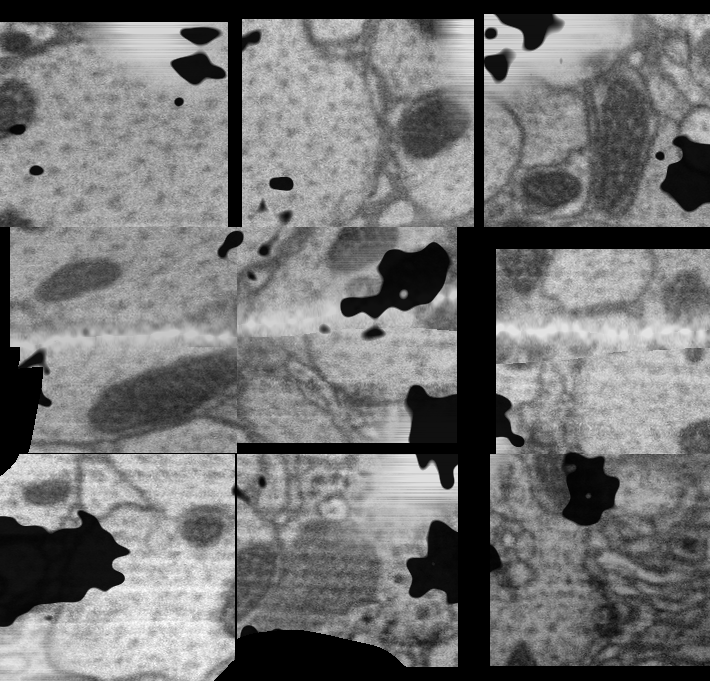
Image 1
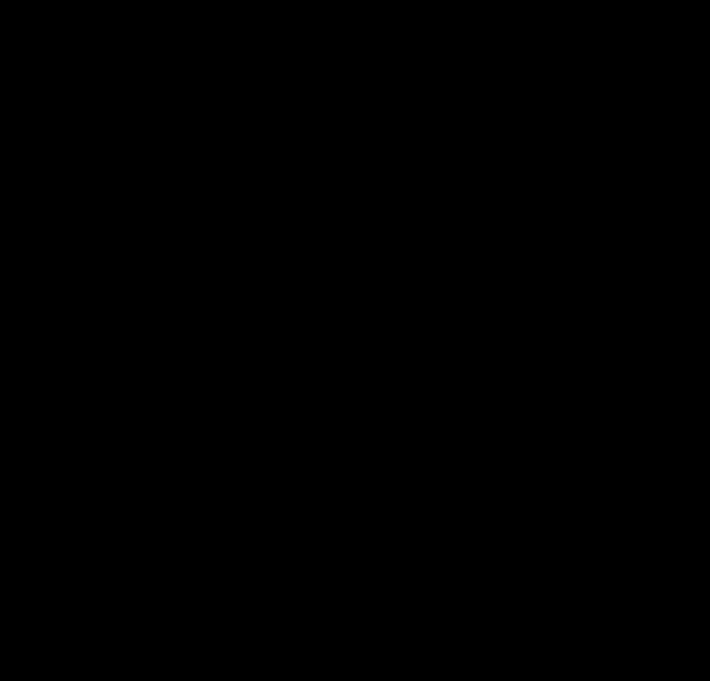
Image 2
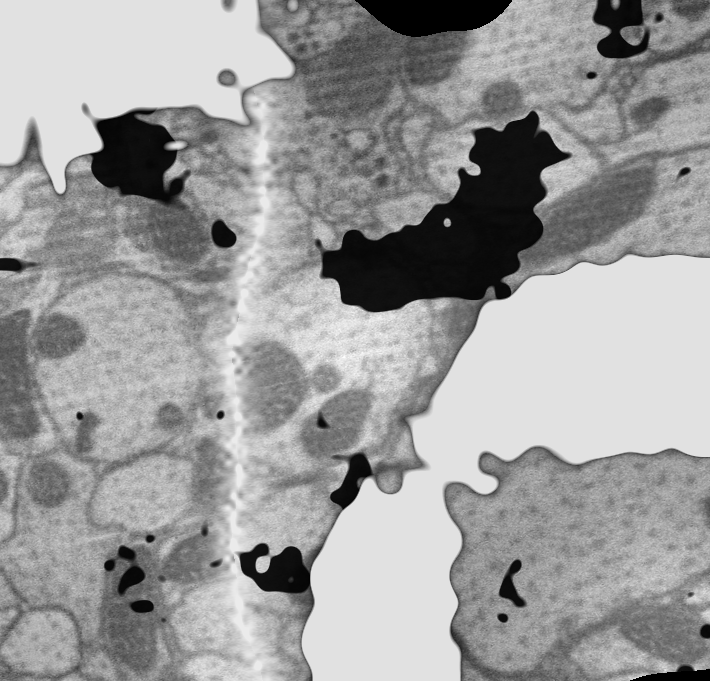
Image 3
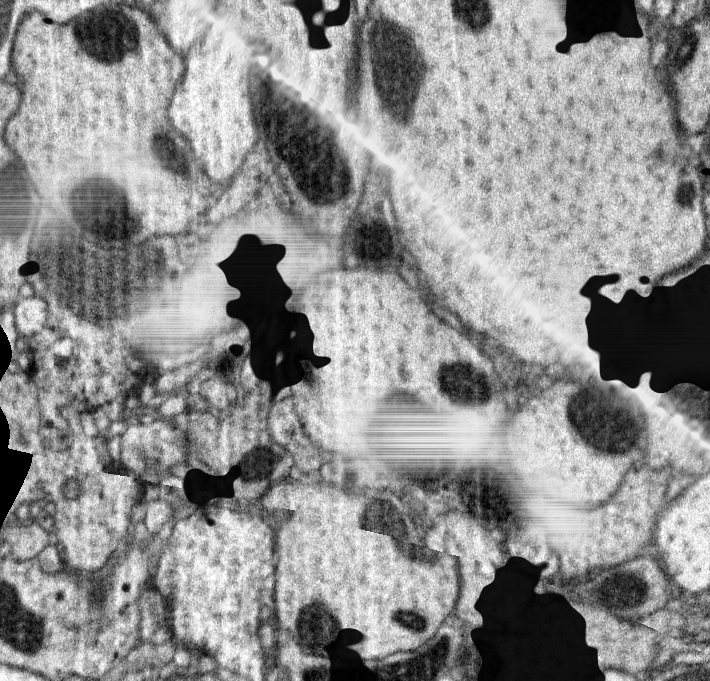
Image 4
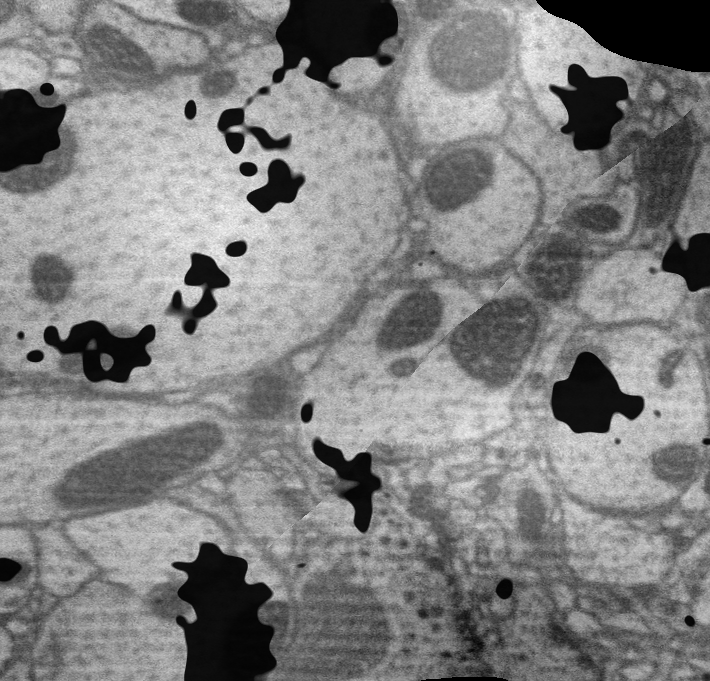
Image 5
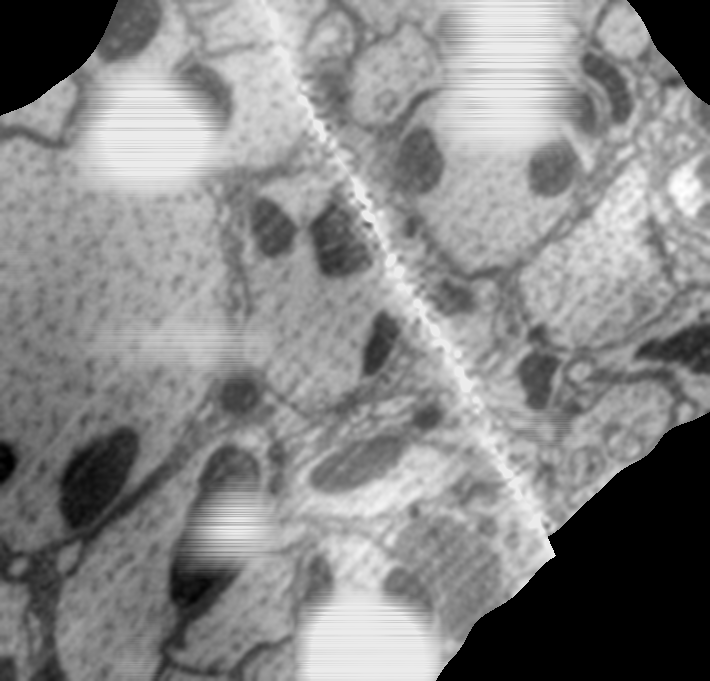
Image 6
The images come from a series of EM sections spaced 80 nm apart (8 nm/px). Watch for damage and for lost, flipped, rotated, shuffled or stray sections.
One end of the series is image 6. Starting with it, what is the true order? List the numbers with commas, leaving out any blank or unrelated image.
6, 4, 5, 1, 3

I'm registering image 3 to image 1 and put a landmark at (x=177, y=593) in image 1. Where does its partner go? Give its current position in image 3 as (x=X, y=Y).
(x=509, y=36)

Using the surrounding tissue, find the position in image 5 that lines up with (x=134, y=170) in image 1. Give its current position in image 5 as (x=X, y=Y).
(x=167, y=222)

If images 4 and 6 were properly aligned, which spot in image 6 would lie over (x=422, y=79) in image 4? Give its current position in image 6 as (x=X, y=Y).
(x=83, y=459)

